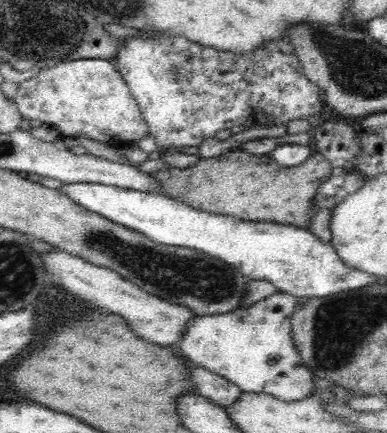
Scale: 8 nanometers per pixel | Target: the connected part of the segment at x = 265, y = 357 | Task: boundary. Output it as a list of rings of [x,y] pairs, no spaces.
[[[275,293],[269,298],[256,302],[254,306],[241,307],[224,315],[195,316],[188,323],[188,328],[181,339],[180,347],[184,357],[198,366],[207,368],[210,372],[223,376],[228,381],[239,386],[245,392],[273,395],[282,402],[296,402],[305,399],[311,386],[312,370],[301,361],[296,345],[293,344],[291,318],[296,310],[298,299],[289,293]]]

